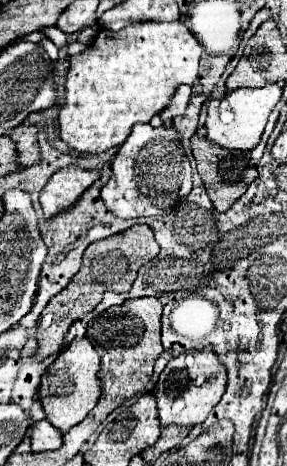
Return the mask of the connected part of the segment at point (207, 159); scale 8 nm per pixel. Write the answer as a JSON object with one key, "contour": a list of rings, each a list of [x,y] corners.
{"contour":[[[194,134],[190,144],[192,144],[192,154],[196,158],[196,164],[198,164],[198,174],[200,174],[202,182],[204,182],[204,186],[206,186],[206,192],[208,192],[214,208],[218,212],[226,212],[246,192],[248,184],[258,176],[256,168],[248,162],[244,152],[228,150],[228,148],[222,148],[222,146],[214,146],[204,136]]]}

